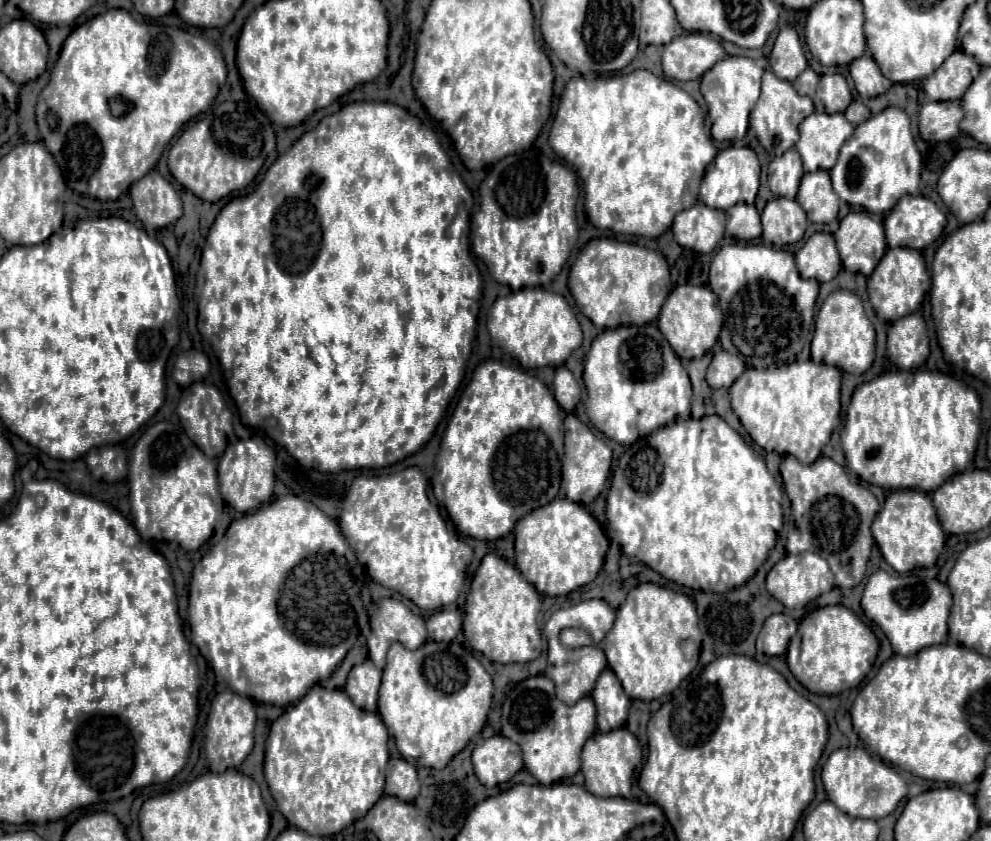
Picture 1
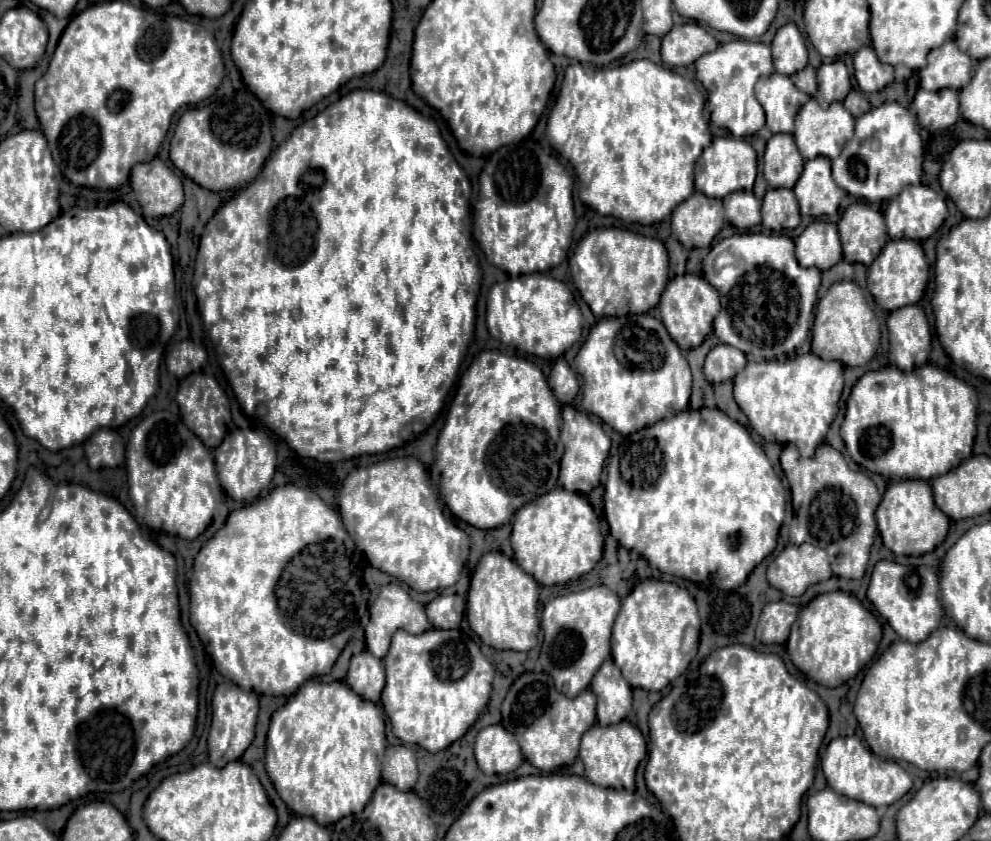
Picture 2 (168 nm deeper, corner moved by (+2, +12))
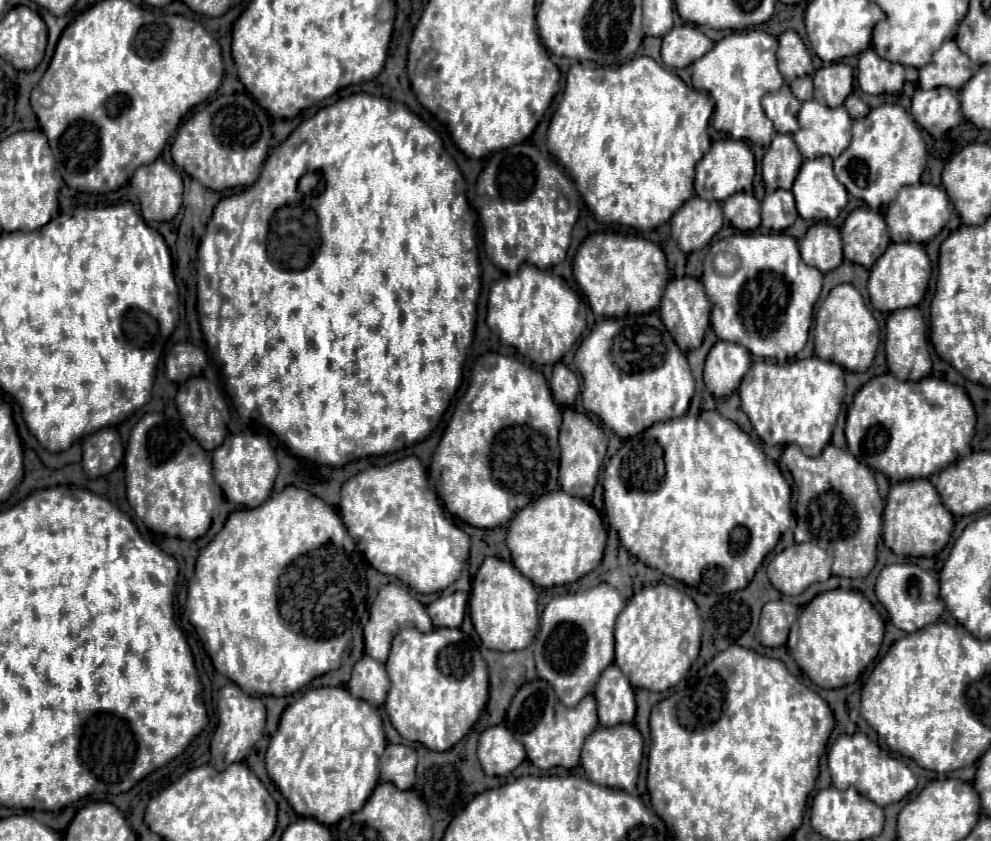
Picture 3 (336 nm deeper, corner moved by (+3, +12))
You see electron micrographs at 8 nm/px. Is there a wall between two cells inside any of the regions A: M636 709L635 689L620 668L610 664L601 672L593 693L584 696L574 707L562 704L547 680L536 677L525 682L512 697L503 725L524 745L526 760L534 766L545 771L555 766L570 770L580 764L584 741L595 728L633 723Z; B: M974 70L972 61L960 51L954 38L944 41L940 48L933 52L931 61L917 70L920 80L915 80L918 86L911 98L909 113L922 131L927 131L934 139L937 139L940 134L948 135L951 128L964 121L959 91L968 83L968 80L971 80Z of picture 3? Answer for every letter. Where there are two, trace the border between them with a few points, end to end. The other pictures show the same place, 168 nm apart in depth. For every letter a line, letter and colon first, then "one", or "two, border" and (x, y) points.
A: two, border (593, 693), (596, 710), (599, 726)
B: two, border (918, 85), (924, 90), (945, 86), (958, 91)

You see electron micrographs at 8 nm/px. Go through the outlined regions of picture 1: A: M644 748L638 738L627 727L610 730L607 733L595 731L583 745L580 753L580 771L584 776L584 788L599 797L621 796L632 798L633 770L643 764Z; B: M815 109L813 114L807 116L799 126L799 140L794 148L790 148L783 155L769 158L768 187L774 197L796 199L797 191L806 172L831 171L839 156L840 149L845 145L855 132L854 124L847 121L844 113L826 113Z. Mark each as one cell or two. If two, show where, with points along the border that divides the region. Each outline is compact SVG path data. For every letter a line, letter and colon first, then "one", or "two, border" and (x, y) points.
A: one
B: two, border (795, 147), (794, 149), (800, 155), (804, 172)

